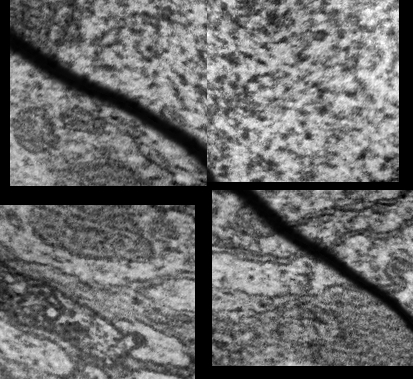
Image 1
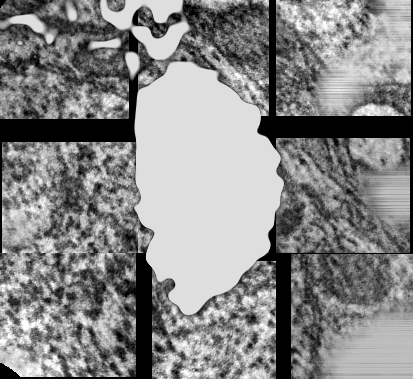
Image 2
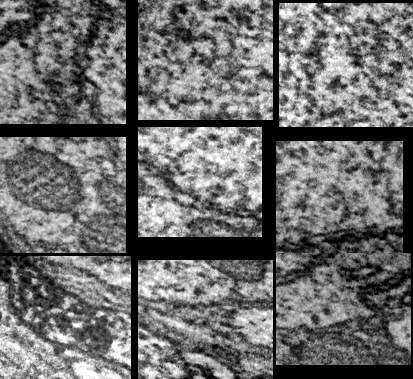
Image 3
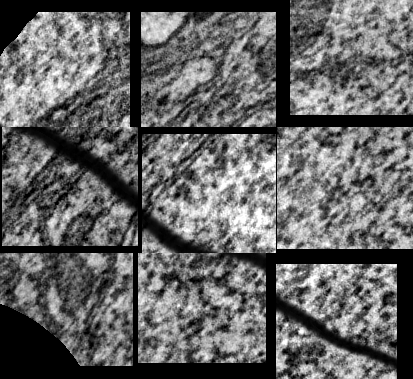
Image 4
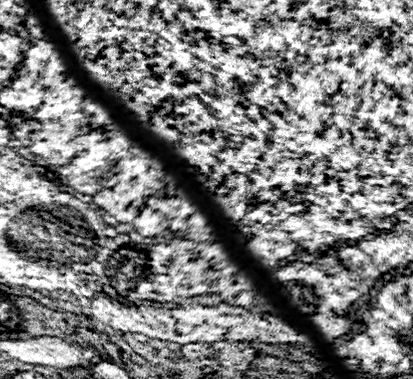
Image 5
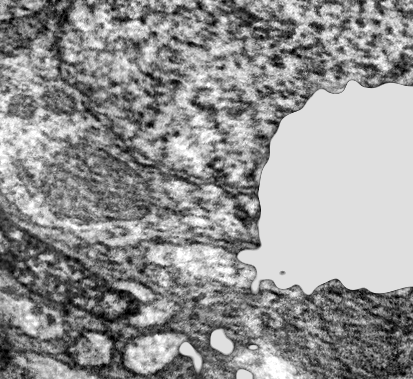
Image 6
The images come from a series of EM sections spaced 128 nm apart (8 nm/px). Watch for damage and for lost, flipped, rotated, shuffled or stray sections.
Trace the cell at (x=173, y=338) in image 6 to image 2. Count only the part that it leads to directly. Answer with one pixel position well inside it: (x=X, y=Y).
(x=379, y=147)

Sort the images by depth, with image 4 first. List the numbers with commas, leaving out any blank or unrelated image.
4, 2, 5, 6, 1, 3

